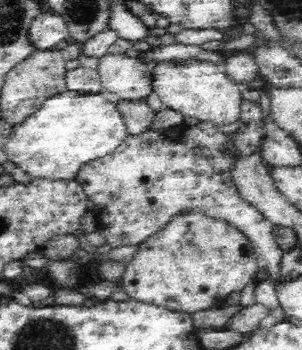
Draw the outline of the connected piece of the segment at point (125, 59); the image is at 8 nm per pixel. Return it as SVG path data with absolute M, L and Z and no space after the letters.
M126 54L98 58L99 78L103 91L114 93L121 101L140 103L150 97L153 88L151 69L154 63L142 63Z

